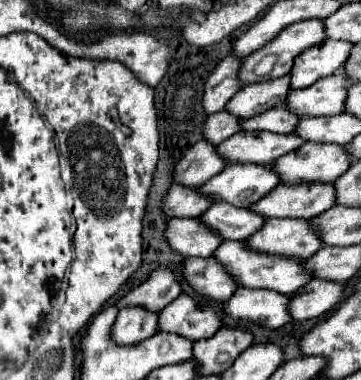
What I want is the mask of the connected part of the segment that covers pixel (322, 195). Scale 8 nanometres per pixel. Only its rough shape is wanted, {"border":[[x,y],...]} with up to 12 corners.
{"border":[[334,185],[274,187],[250,209],[312,219],[334,207]]}

